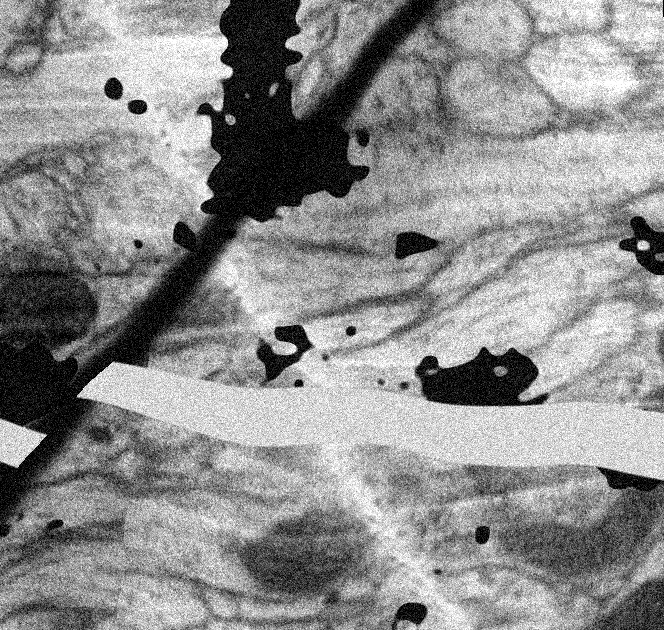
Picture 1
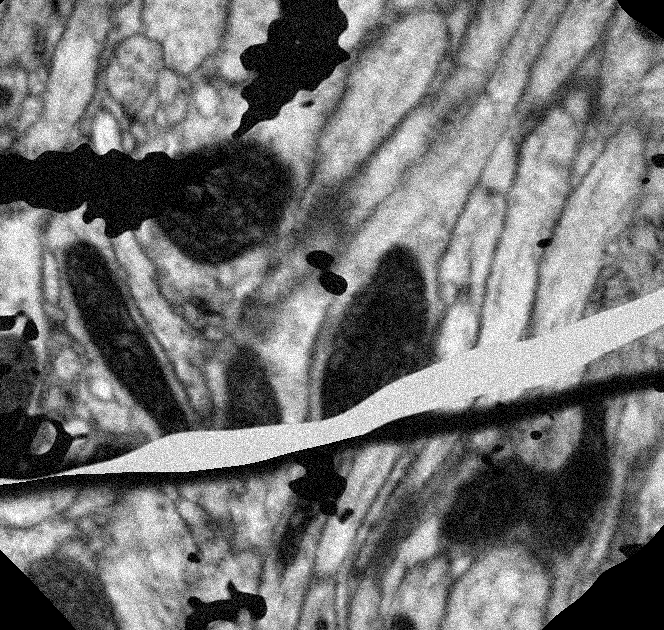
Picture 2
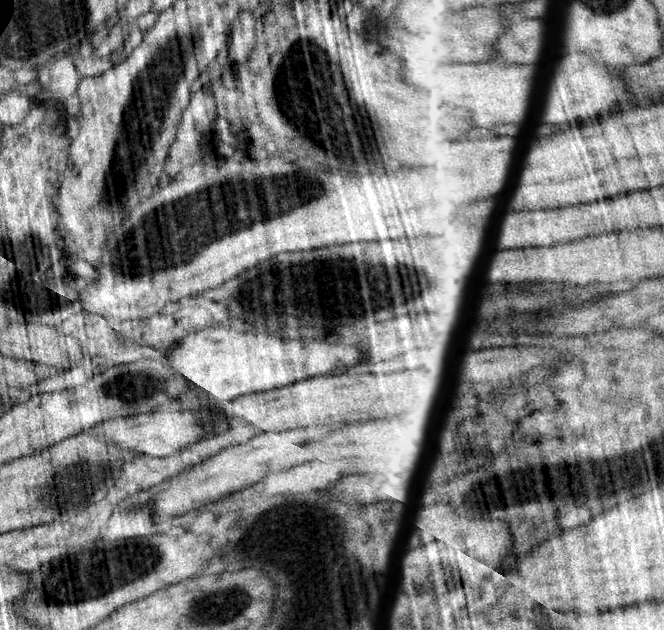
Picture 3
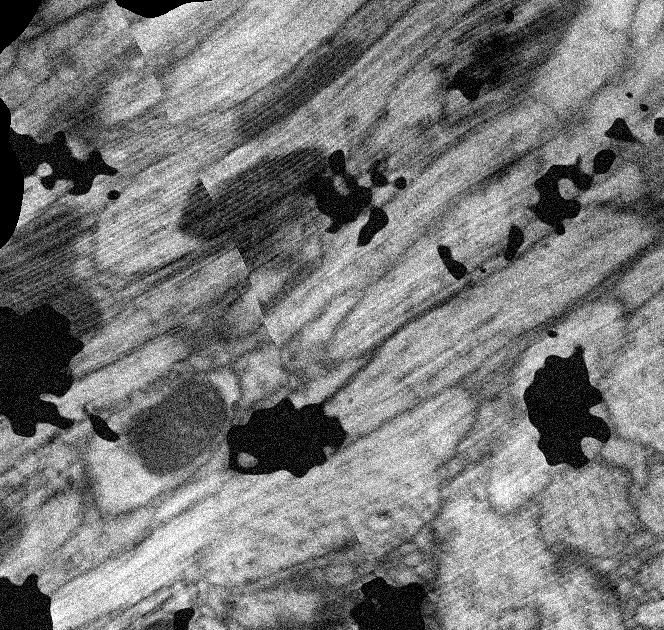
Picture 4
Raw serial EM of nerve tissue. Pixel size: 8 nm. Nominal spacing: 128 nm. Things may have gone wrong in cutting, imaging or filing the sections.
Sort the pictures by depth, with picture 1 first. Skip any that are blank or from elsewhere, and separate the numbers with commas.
1, 2, 3, 4

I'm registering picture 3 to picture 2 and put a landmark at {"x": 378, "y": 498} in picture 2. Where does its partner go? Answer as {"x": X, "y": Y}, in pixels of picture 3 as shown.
{"x": 233, "y": 452}

